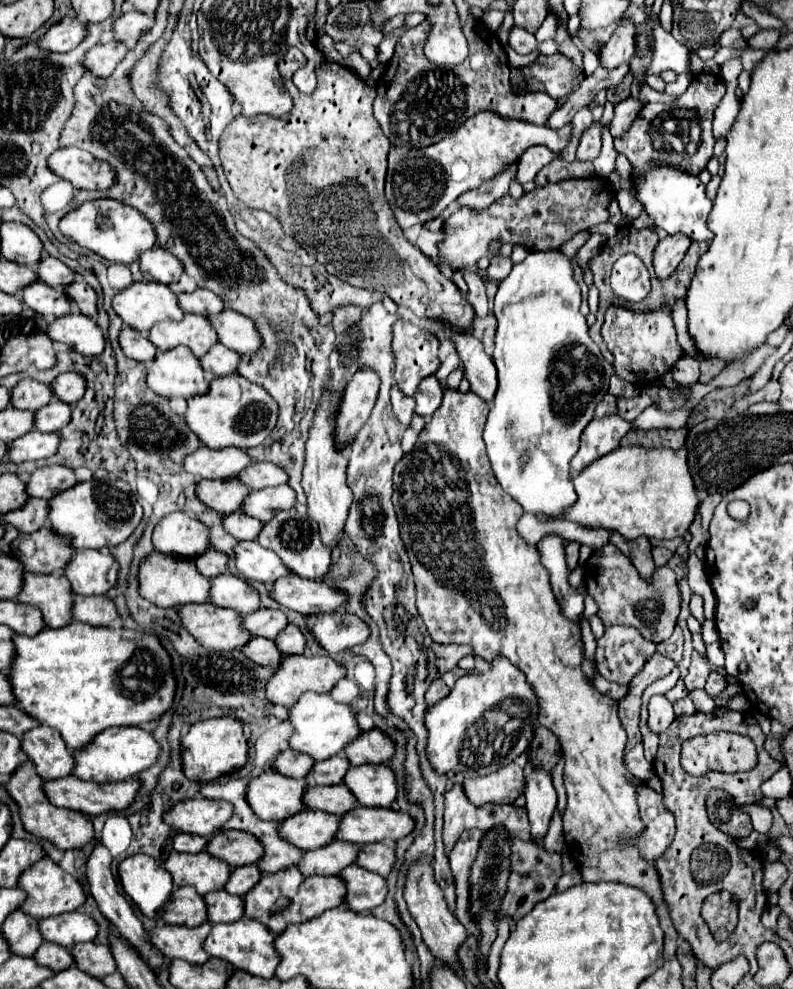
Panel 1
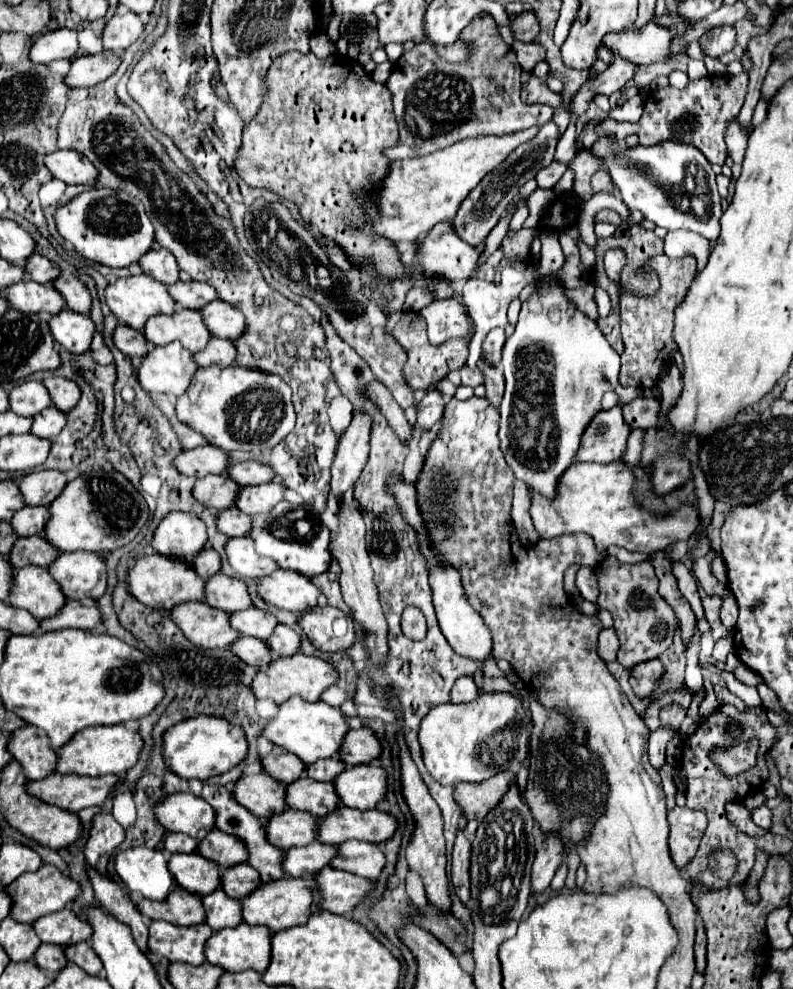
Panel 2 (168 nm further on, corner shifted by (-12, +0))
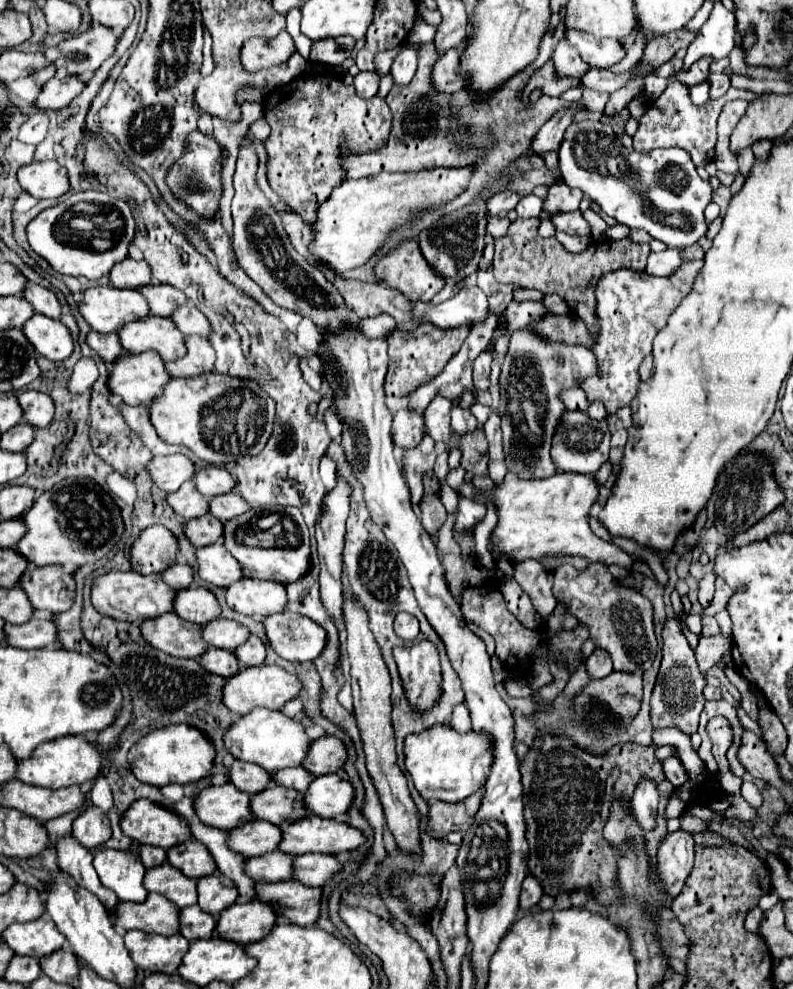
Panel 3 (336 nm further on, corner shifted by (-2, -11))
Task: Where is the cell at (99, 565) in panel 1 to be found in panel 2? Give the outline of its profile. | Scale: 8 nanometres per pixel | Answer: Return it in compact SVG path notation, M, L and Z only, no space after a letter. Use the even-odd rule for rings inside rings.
M60 553L48 571L66 599L96 601L106 591L104 559L96 553Z

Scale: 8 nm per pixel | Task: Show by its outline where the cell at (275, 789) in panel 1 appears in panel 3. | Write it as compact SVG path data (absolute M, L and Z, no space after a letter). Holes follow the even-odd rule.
M230 782L224 786L208 786L200 790L194 806L206 824L228 832L254 820L250 796Z

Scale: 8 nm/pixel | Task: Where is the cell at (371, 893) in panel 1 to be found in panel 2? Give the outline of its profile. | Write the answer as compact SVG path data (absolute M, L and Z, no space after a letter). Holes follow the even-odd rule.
M332 867L320 869L314 881L320 893L320 909L342 917L352 917L354 905L358 905L374 885L370 879L338 871Z

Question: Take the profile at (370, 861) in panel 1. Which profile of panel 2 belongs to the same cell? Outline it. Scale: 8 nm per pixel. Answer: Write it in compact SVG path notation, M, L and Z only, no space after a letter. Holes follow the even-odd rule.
M344 841L338 845L338 849L340 849L340 857L332 861L332 867L354 873L358 877L376 879L386 861L378 845L364 841Z

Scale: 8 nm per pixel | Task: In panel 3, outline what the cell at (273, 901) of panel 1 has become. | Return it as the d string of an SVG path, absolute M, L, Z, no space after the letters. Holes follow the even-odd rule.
M250 900L244 904L232 904L220 914L216 930L222 938L234 940L242 946L266 938L276 926L276 912L270 904L260 900Z

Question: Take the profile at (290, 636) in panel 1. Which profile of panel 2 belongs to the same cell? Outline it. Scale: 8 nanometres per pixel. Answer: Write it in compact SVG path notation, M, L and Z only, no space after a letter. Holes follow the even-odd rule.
M276 625L272 637L268 637L268 647L272 649L272 659L298 653L300 637L286 625Z

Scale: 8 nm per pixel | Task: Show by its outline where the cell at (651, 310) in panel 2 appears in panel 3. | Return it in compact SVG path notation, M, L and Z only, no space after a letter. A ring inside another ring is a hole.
M694 260L684 264L680 270L676 270L676 274L668 278L650 276L646 272L634 272L628 268L602 276L596 286L596 298L598 298L596 312L602 322L598 342L590 340L584 322L574 314L564 314L564 316L546 314L536 330L550 340L582 344L598 356L600 376L582 382L580 388L586 392L590 402L600 400L604 402L608 414L614 414L618 408L628 406L630 400L636 396L642 384L638 368L642 360L652 352L652 340L666 326L668 314L676 306L680 306L682 298L692 290L694 278L700 268L702 268L702 260Z

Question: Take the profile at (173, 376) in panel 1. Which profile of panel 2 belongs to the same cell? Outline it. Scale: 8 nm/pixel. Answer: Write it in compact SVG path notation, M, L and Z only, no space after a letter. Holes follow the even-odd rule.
M172 341L146 353L136 369L136 377L148 393L180 397L180 393L188 389L196 369L198 365L194 363L192 353L186 351L180 341Z

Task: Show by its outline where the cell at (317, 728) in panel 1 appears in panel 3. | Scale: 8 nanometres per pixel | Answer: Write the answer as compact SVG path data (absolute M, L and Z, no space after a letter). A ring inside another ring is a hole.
M254 708L254 712L238 718L224 734L224 742L234 758L254 762L268 772L278 772L288 766L300 766L312 744L298 720L286 718L282 712L268 708Z

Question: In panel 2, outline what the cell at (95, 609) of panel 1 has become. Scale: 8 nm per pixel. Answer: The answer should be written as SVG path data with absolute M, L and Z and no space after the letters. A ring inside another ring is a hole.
M68 601L60 613L52 619L44 619L40 623L40 631L56 631L56 629L94 629L100 623L98 607L82 605L80 601Z

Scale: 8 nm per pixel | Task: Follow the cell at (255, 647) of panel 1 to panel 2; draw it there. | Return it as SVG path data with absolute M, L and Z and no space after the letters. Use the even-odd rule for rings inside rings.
M240 637L230 645L230 651L236 653L246 665L252 665L254 669L266 669L270 665L270 649L264 641L254 637Z

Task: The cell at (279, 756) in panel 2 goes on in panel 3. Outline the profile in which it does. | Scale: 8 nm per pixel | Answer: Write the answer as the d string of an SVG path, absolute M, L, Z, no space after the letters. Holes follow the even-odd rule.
M236 760L232 768L228 770L230 782L236 784L236 788L242 788L250 796L260 794L272 784L272 774L264 768L258 768L258 764L250 764L244 760Z

